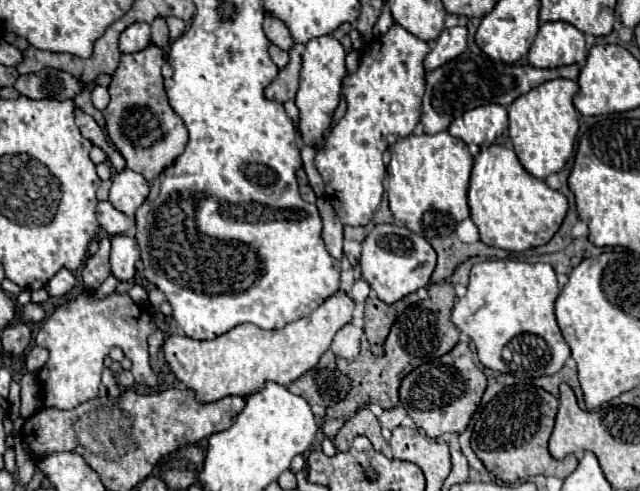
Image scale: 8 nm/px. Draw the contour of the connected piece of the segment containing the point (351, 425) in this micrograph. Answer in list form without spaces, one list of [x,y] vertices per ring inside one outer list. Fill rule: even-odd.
[[[369,407],[357,409],[355,415],[351,415],[343,423],[343,427],[337,431],[337,435],[333,439],[337,451],[347,451],[357,435],[365,435],[373,443],[375,451],[383,451],[385,439],[381,435],[381,425],[379,425],[377,417],[369,411]]]

